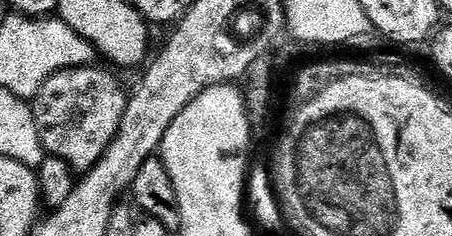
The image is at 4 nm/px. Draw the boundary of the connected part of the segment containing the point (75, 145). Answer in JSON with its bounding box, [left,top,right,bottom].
[32,65,128,173]

